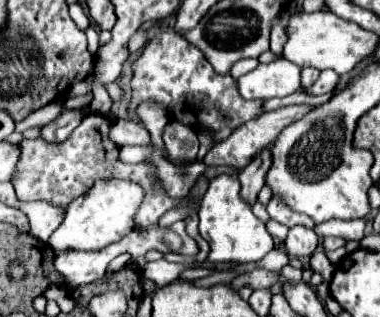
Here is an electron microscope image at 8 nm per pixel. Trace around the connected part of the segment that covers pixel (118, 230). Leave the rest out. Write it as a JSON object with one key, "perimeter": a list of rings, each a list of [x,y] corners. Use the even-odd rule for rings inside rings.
{"perimeter":[[[99,181],[91,193],[71,201],[63,223],[49,237],[49,245],[55,251],[101,251],[133,231],[135,225],[131,221],[135,209],[139,209],[139,201],[143,201],[143,189],[139,185],[129,181]]]}

